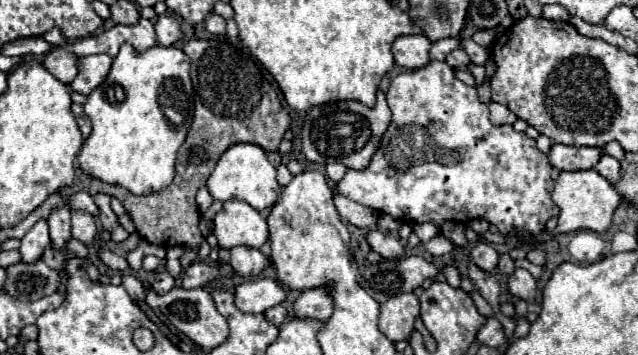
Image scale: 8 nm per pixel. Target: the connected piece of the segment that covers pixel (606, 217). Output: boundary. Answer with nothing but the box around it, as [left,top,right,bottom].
[532,170,620,243]

